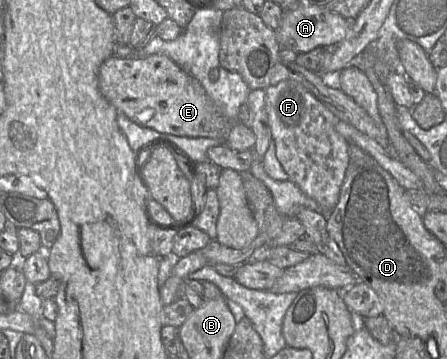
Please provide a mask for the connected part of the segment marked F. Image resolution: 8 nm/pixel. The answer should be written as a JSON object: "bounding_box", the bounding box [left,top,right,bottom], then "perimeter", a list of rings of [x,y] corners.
{"bounding_box":[265,80,350,214],"perimeter":[[[284,80],[268,87],[265,96],[278,161],[289,180],[328,214],[339,201],[350,163],[350,144],[336,131],[336,116],[310,91],[293,80]]]}

